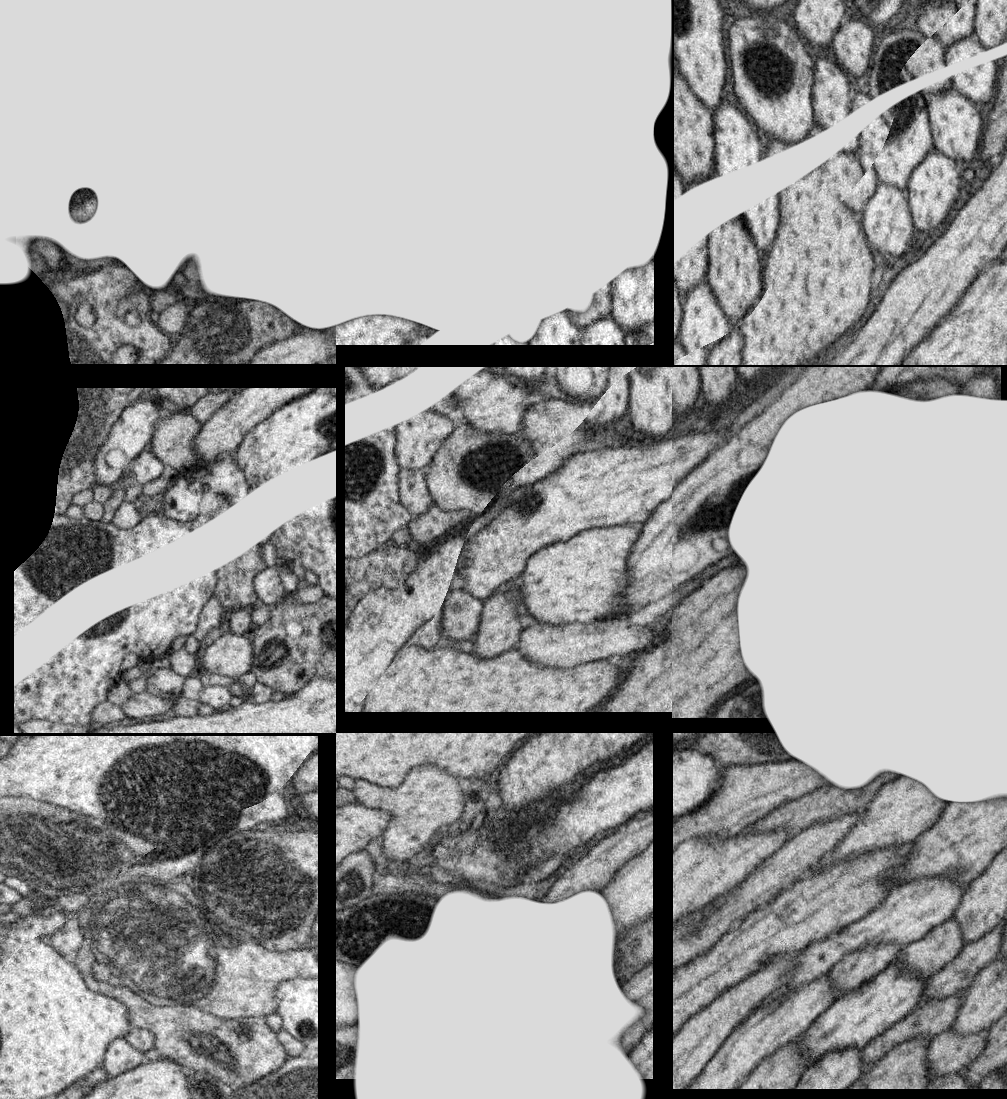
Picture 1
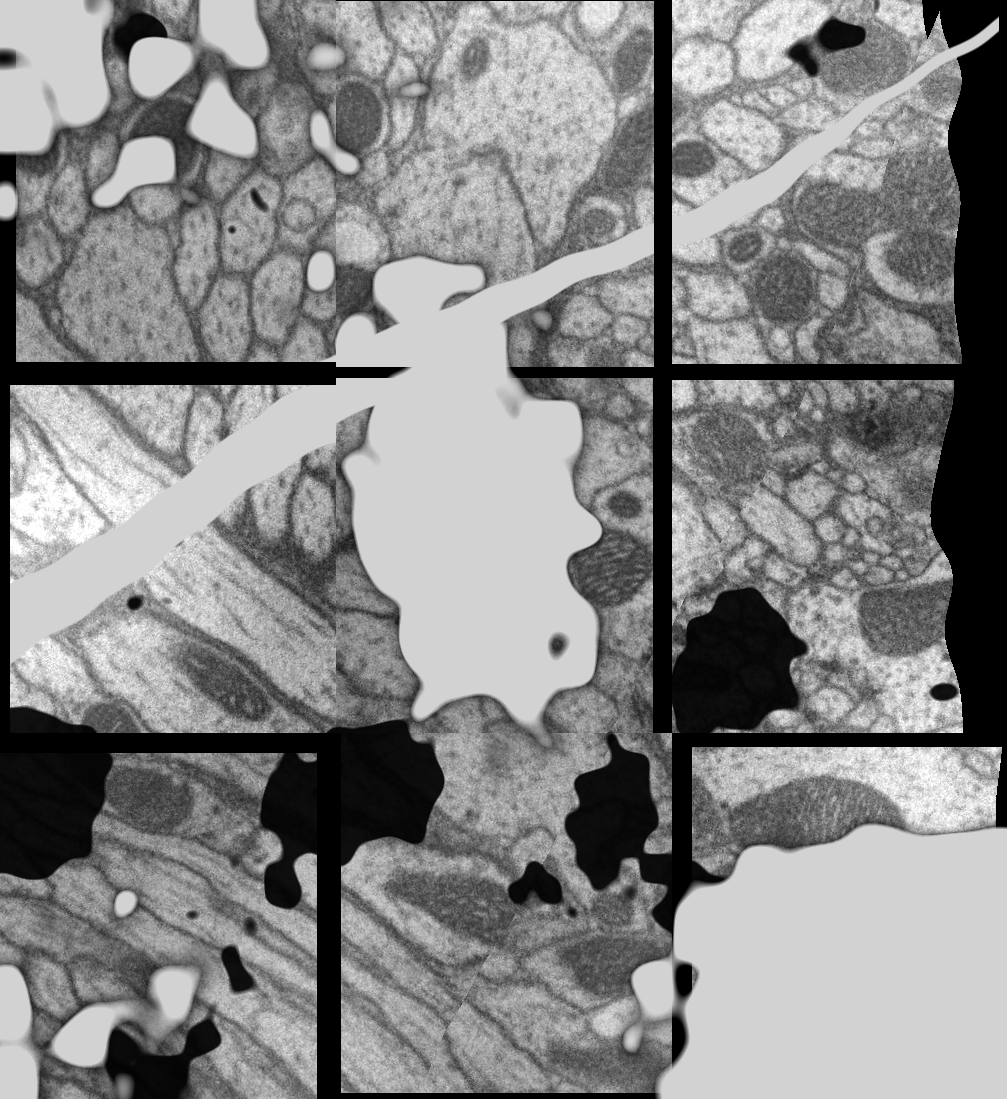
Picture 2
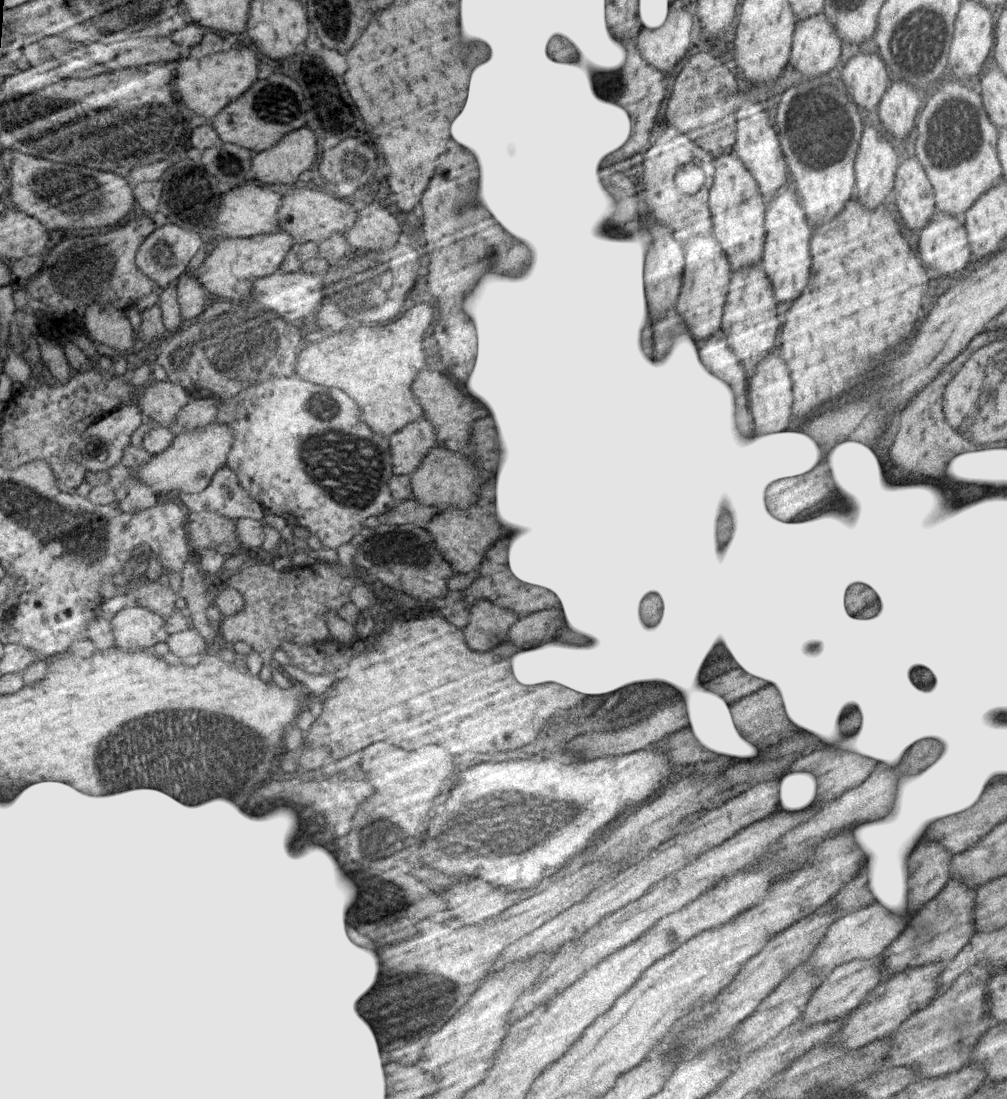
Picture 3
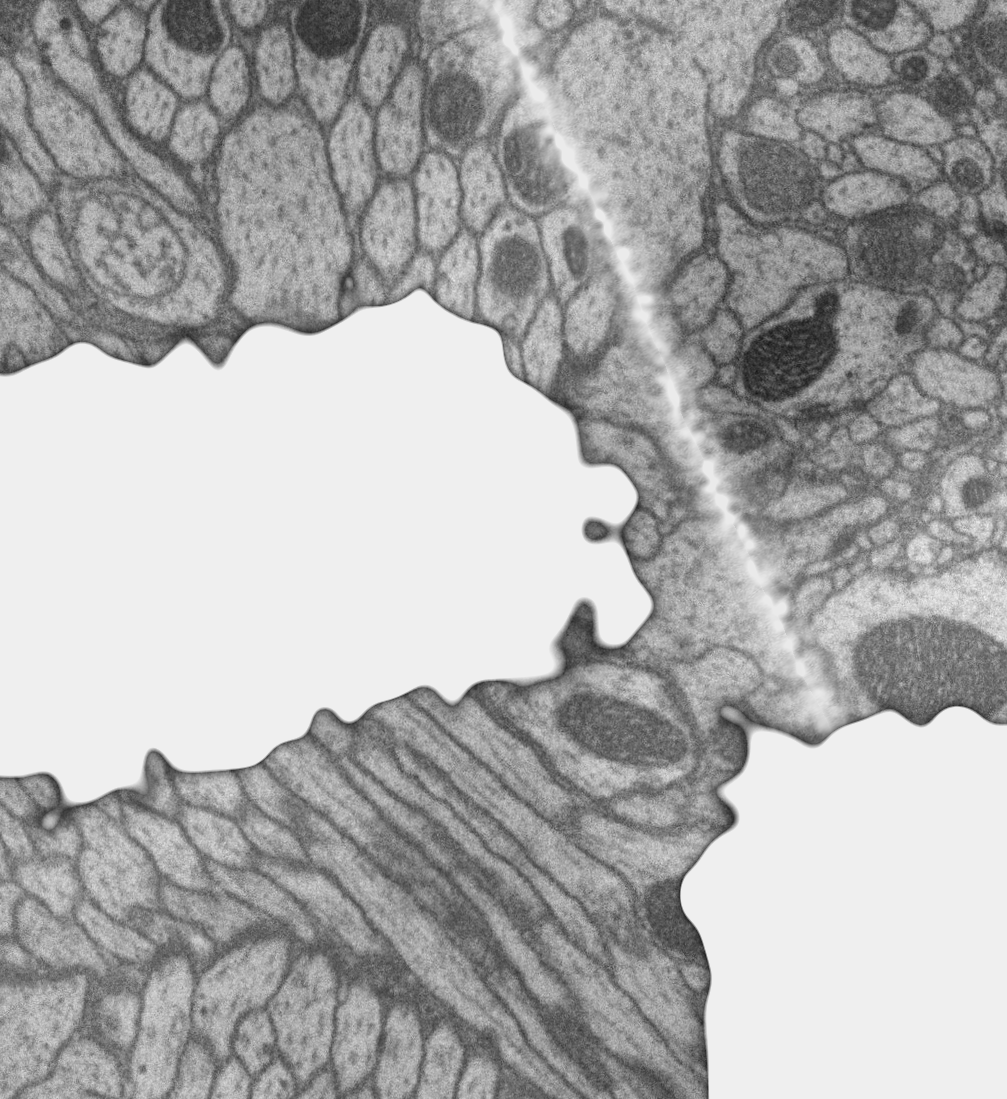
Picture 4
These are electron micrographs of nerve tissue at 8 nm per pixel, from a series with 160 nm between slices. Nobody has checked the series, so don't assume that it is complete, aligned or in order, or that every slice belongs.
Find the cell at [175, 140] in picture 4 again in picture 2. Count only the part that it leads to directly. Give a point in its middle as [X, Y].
[38, 252]

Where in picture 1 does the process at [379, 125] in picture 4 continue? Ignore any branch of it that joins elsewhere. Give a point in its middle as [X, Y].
[682, 124]

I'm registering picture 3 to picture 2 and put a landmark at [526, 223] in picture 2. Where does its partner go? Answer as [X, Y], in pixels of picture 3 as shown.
[432, 166]

